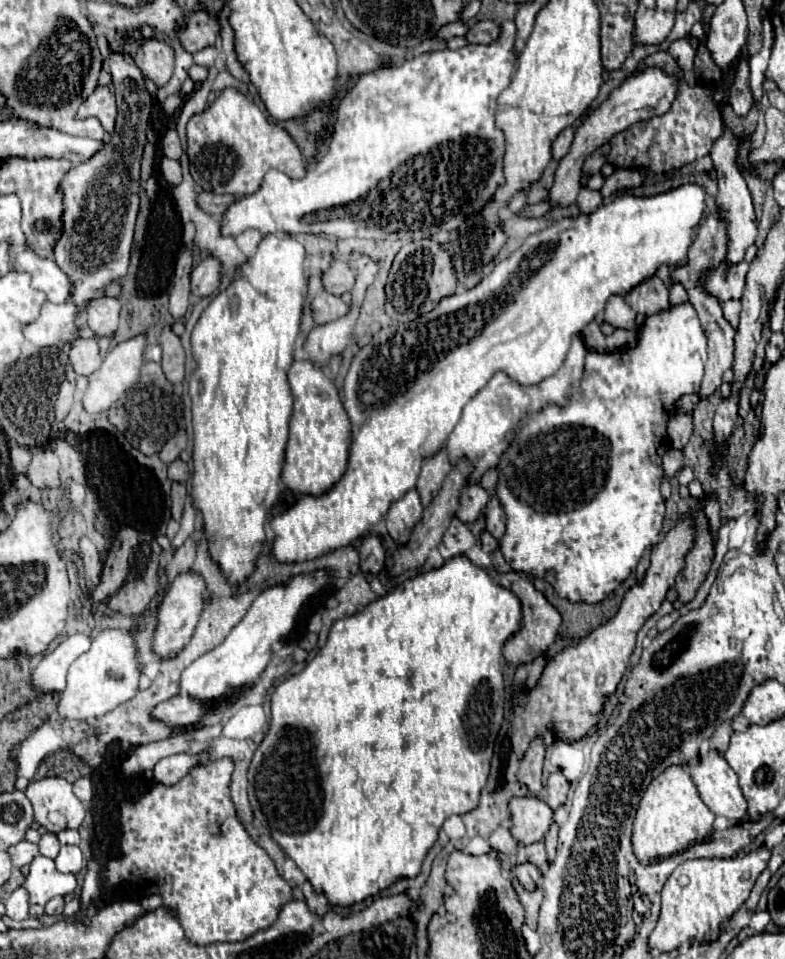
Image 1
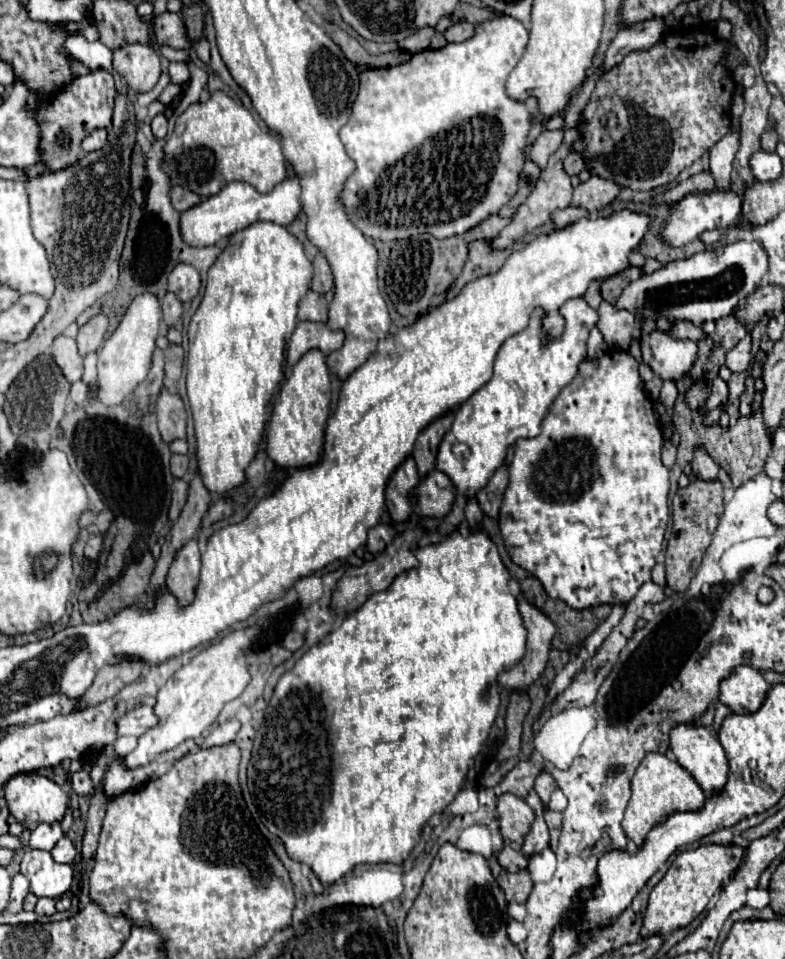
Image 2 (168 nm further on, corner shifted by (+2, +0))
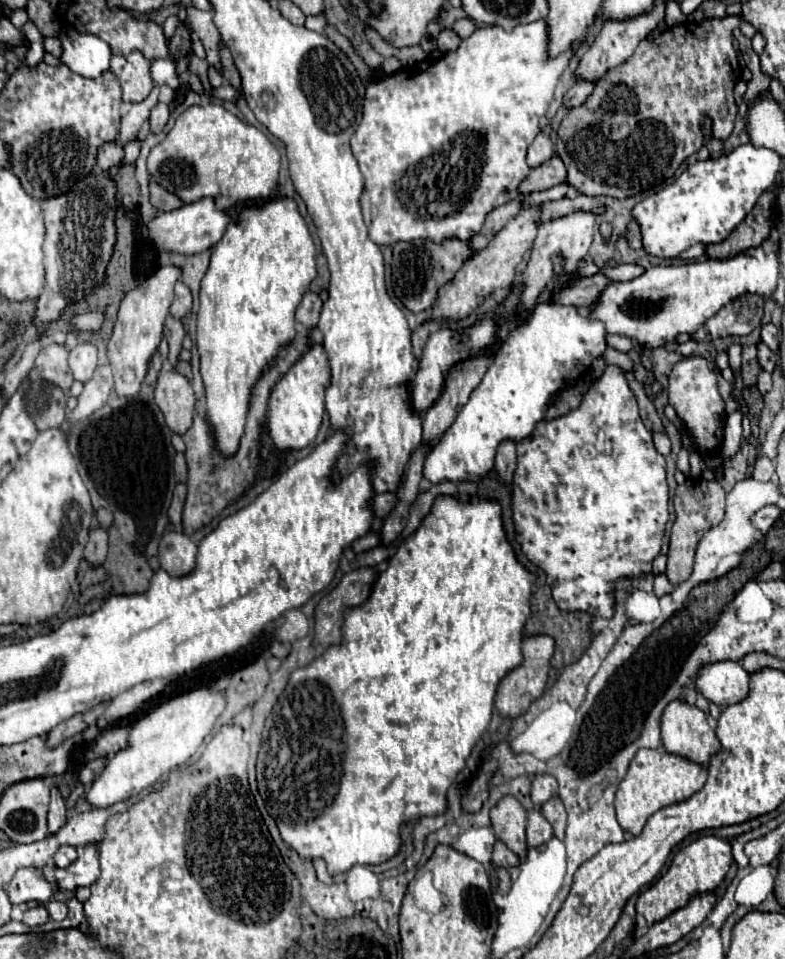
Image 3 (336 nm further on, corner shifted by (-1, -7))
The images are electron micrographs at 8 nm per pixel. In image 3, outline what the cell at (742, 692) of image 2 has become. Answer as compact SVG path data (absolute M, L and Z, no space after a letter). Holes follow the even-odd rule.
M737 661L705 663L697 669L695 685L707 701L729 707L747 697L749 673Z

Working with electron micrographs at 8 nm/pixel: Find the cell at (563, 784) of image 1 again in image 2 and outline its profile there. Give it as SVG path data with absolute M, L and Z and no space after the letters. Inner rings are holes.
M542 772L542 774L538 776L538 780L536 780L534 790L538 792L540 800L542 800L542 802L544 802L544 806L546 806L546 804L550 802L550 794L556 790L556 780L554 780L548 772Z

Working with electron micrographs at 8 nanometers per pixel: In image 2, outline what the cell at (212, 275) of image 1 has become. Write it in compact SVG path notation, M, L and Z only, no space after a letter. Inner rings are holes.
M178 264L168 278L168 290L176 292L182 302L196 298L200 290L200 272L190 264Z

